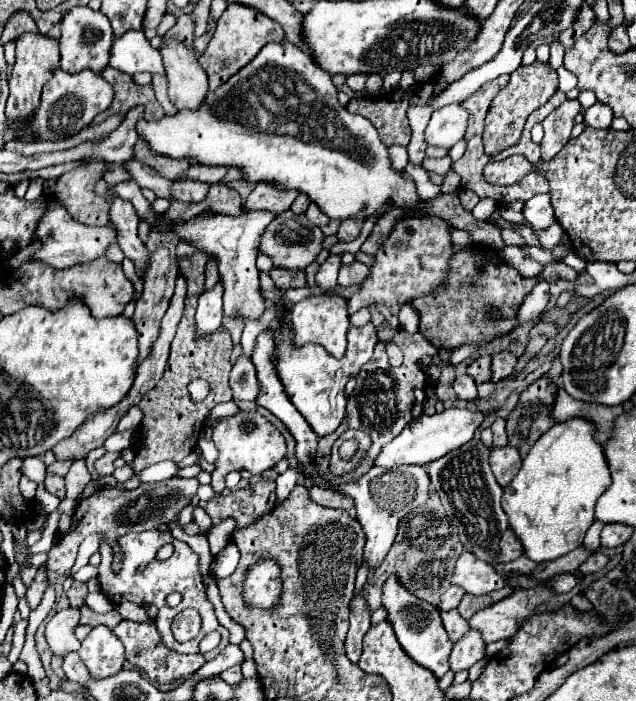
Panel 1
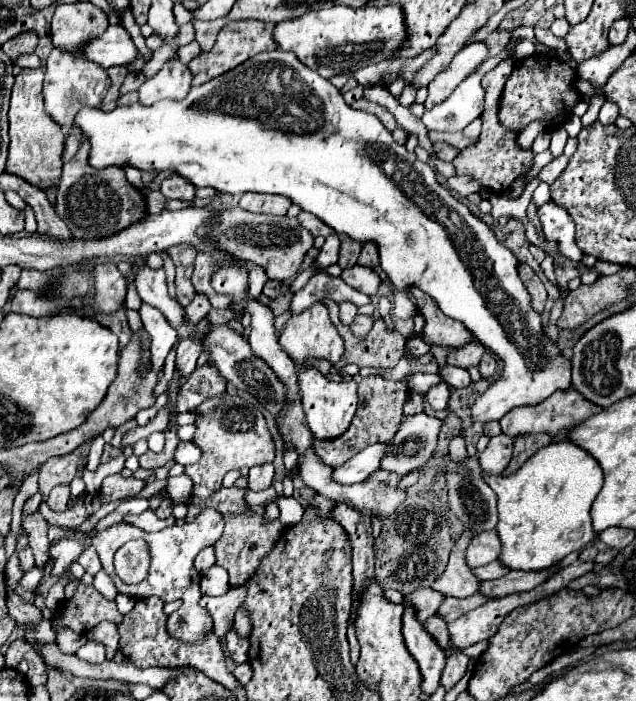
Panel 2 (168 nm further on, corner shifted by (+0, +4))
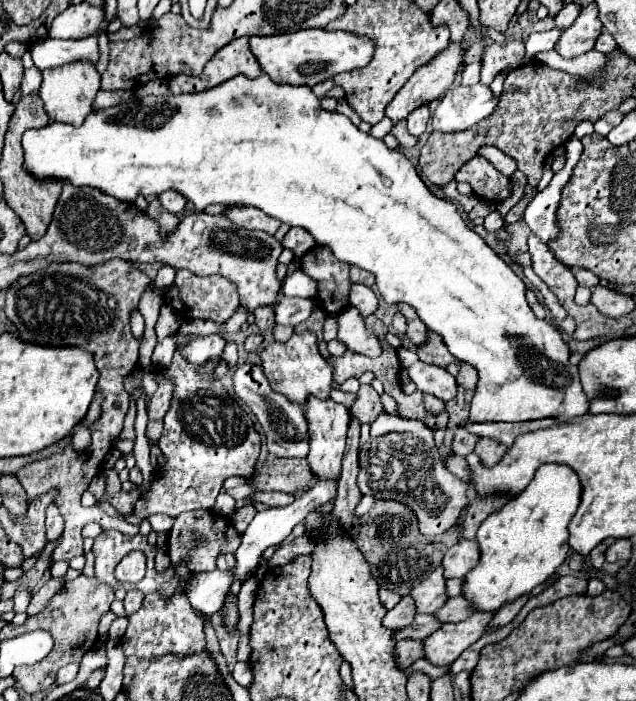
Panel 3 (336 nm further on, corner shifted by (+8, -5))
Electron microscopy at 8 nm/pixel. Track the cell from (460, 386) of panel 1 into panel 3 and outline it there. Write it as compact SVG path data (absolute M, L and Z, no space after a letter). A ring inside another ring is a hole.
M418 360L416 364L412 364L408 368L408 372L410 372L410 378L420 392L434 394L436 398L440 398L444 402L448 402L456 396L456 388L458 388L456 378L450 376L446 372L446 368L424 364Z

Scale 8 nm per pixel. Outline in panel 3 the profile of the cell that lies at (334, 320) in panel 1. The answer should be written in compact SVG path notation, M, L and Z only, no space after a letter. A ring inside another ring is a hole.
M306 330L302 334L292 334L292 338L284 344L280 342L272 342L268 344L262 354L262 368L264 368L264 374L270 382L270 386L288 396L290 400L298 402L298 404L304 404L308 396L316 396L316 398L328 398L330 396L330 390L332 390L332 370L326 362L326 358L318 352L318 342L316 342L316 334Z

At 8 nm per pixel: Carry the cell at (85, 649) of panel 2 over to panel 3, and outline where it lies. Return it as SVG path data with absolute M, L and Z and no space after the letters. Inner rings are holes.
M68 664L68 666L62 666L56 674L56 684L64 684L64 682L72 682L78 674L78 668L80 664Z

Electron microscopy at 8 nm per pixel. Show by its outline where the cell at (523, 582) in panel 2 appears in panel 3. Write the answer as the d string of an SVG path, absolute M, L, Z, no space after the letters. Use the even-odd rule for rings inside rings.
M456 596L456 598L450 598L438 612L436 616L442 620L442 622L460 622L464 618L470 618L476 610L472 610L472 602L468 602L468 598L464 596Z

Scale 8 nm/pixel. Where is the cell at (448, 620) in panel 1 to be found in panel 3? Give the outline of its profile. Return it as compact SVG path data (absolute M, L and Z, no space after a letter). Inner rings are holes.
M400 640L396 644L396 664L400 668L410 668L412 662L424 658L424 644L422 642L412 642L408 640Z

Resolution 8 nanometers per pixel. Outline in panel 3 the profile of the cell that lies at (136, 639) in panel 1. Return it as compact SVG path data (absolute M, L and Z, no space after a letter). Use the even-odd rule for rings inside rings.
M176 592L170 600L164 600L160 594L148 594L144 596L142 608L128 616L128 630L120 638L122 650L126 656L138 656L140 660L150 658L162 658L164 654L196 654L206 650L206 636L204 636L204 620L196 614L196 610L190 606L184 592Z

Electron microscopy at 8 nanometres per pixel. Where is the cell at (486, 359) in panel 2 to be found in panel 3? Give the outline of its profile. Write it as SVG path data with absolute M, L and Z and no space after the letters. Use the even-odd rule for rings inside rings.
M460 364L460 374L456 376L456 382L460 386L464 386L466 390L474 390L476 388L476 382L478 382L478 370L474 366L468 366L468 364Z

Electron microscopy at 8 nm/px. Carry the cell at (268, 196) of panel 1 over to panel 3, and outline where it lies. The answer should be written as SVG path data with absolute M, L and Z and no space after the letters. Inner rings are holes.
M234 206L228 214L226 214L236 226L248 228L248 230L264 230L268 234L274 234L278 230L278 226L282 224L276 218L268 218L268 214L264 214L262 210L250 208L250 206Z

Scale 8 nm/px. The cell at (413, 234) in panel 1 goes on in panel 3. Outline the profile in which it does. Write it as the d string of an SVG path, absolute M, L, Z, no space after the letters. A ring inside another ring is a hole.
M330 314L330 316L326 318L326 322L324 322L324 340L330 342L330 340L334 340L336 336L338 336L338 316Z

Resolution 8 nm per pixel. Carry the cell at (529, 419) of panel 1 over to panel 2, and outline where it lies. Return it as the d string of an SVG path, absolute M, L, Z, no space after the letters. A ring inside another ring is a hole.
M524 435L524 437L516 437L514 439L514 453L512 459L508 463L508 467L504 469L502 477L516 473L538 449L546 447L550 443L550 435Z

